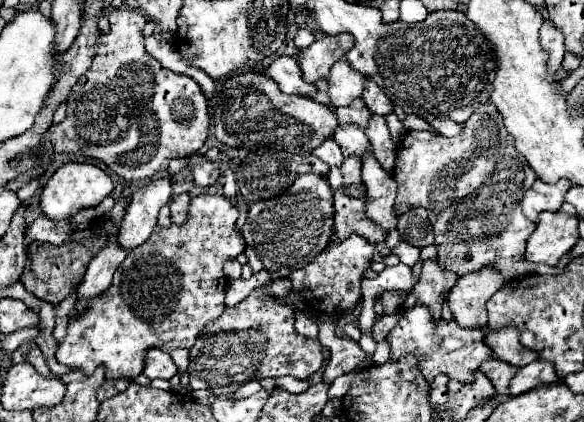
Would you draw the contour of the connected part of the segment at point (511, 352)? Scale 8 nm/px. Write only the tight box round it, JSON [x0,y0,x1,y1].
[485,326,539,368]

